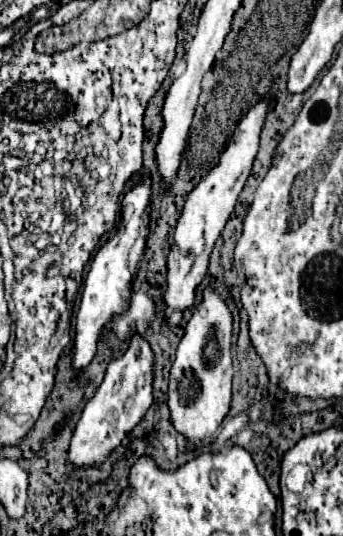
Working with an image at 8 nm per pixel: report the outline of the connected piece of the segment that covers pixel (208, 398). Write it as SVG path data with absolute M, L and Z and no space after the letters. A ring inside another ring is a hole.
M213 288L203 290L203 302L193 310L185 336L179 342L177 358L169 374L169 412L179 434L189 442L211 438L231 408L231 312Z

